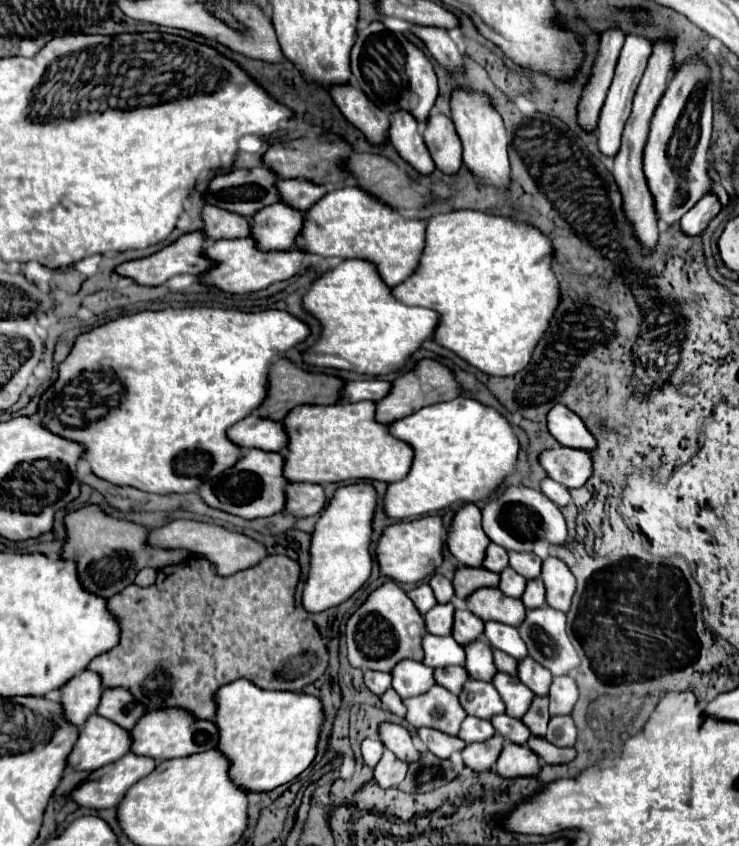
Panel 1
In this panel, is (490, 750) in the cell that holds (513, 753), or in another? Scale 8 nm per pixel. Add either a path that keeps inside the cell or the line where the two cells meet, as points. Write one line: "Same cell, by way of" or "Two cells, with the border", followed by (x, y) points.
Two cells, with the border (494, 770), (496, 762), (498, 761), (500, 754), (502, 753), (503, 746)

